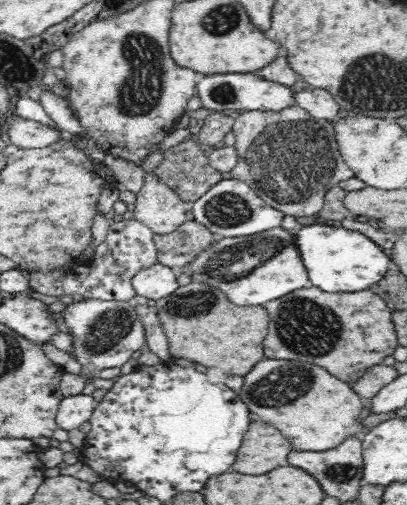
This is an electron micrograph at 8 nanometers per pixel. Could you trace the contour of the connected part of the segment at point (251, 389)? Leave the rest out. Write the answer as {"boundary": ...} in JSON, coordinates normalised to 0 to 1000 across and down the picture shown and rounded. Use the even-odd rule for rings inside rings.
{"boundary":[[[651,709],[602,743],[600,764],[585,780],[612,814],[686,848],[725,891],[794,895],[865,863],[862,846],[882,834],[882,816],[899,796],[867,774],[862,760],[774,721],[695,713]],[[710,760],[730,772],[715,772]]]}

